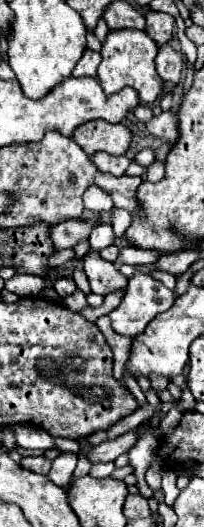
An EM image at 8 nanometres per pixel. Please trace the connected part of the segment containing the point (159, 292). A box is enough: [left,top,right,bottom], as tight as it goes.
[109,273,175,337]

